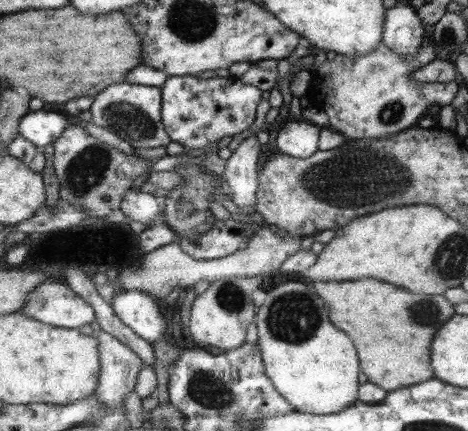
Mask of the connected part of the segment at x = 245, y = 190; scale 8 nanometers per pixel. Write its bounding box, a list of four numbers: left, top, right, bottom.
[221,133,261,214]

